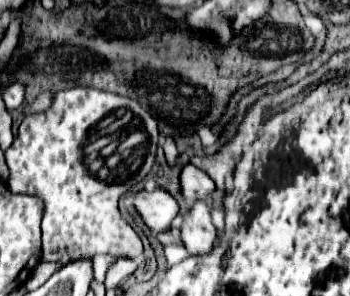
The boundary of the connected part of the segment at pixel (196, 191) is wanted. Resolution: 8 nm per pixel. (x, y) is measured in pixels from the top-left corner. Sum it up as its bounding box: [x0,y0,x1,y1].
[180,164,214,202]

